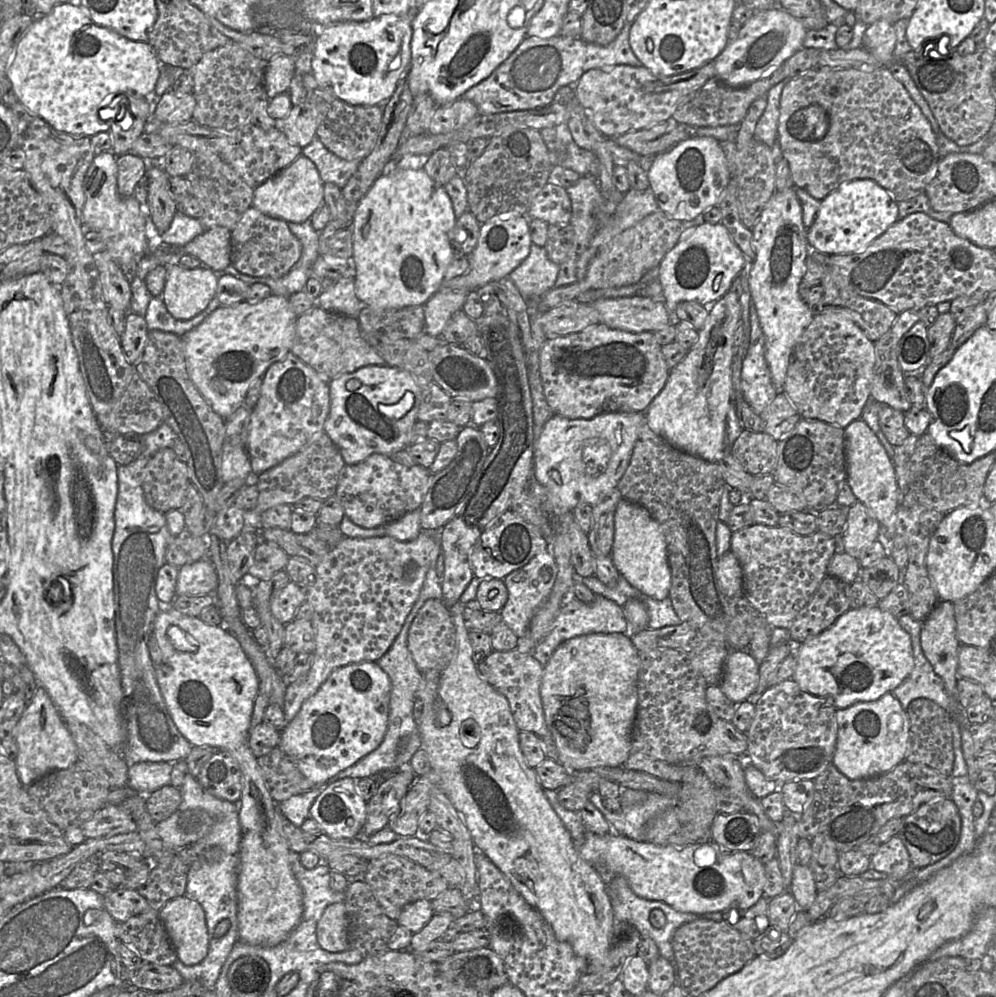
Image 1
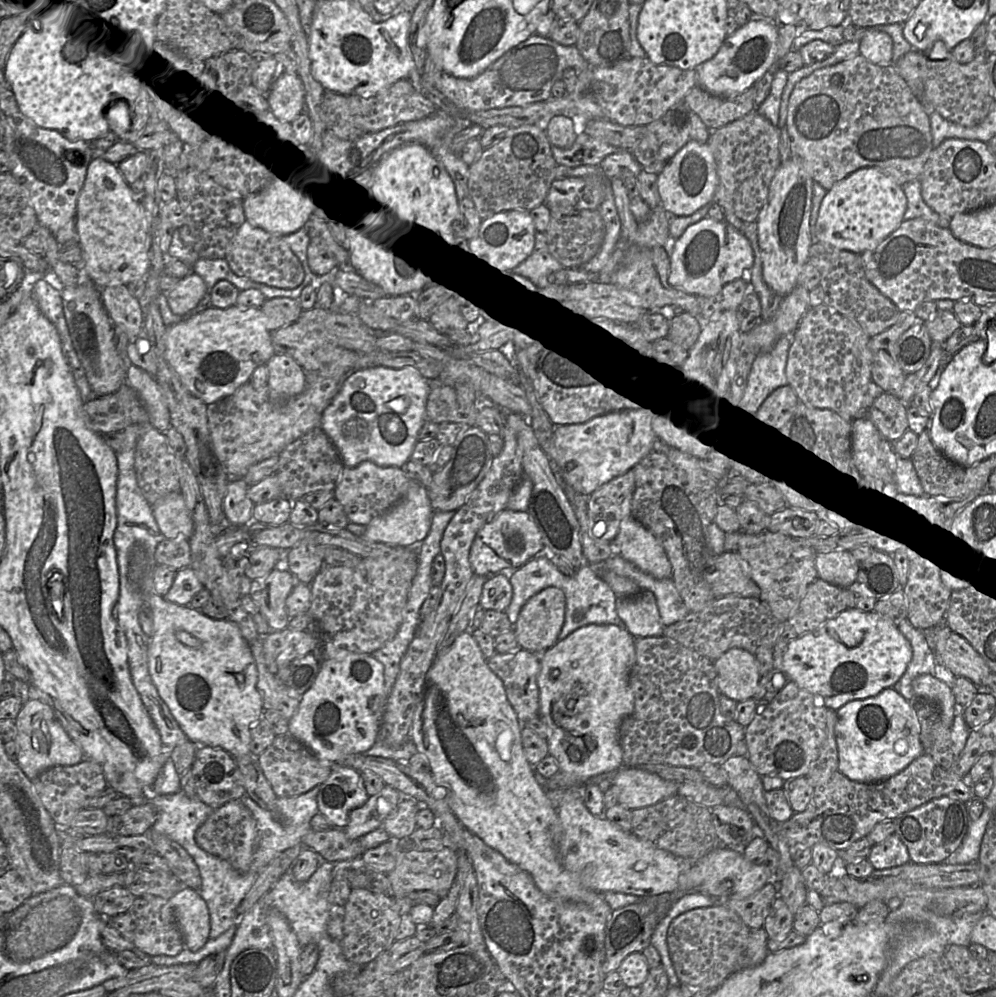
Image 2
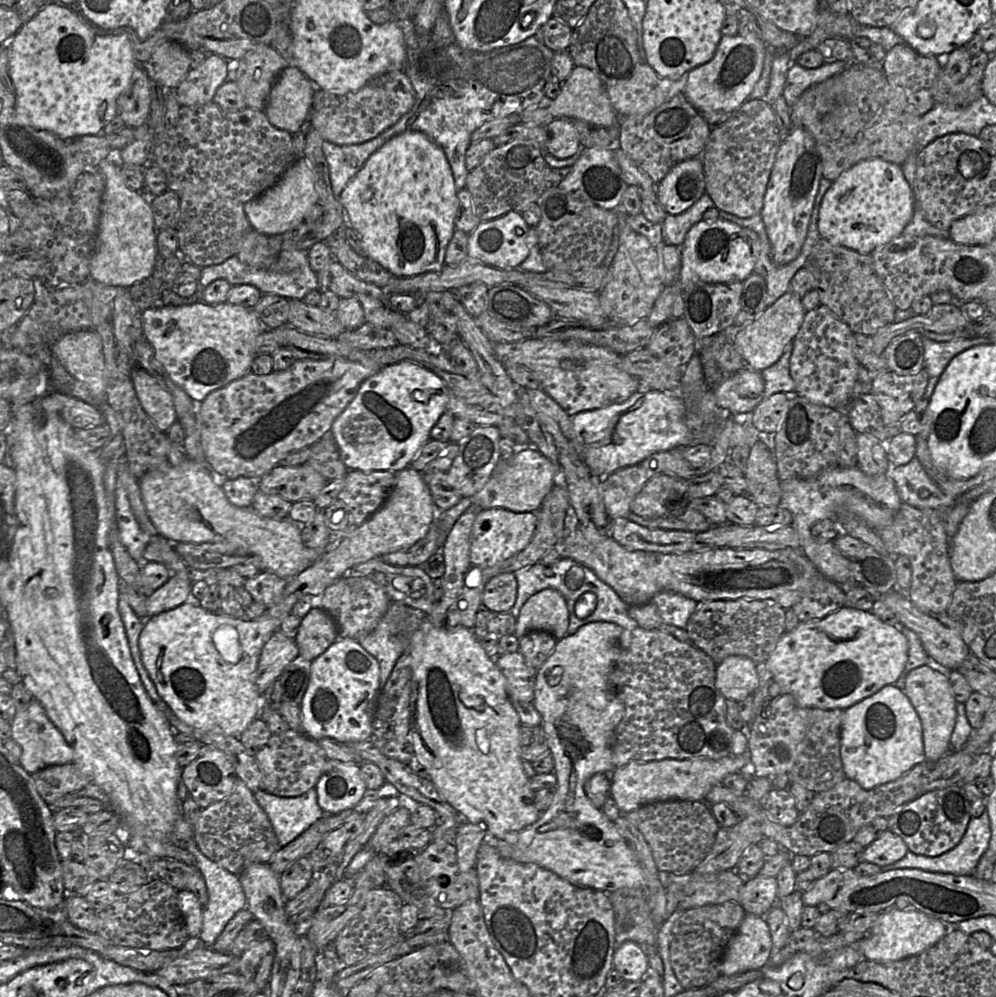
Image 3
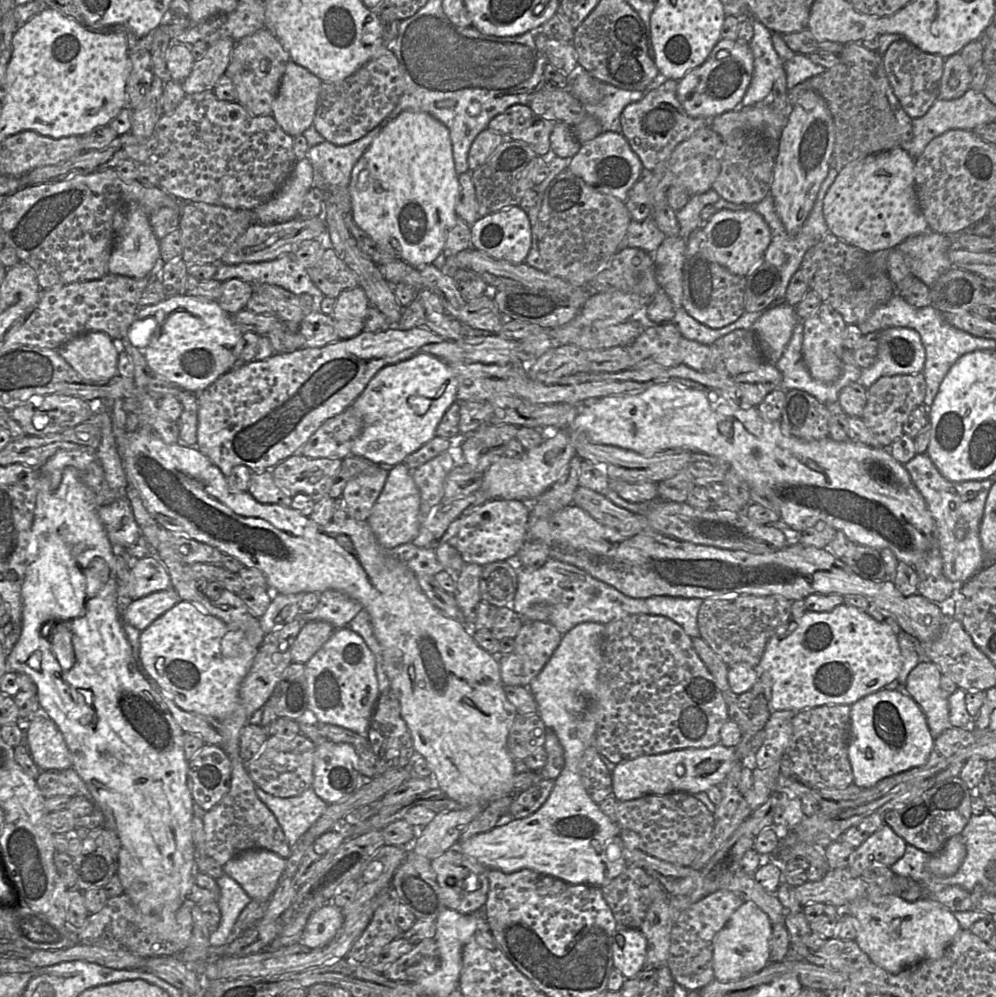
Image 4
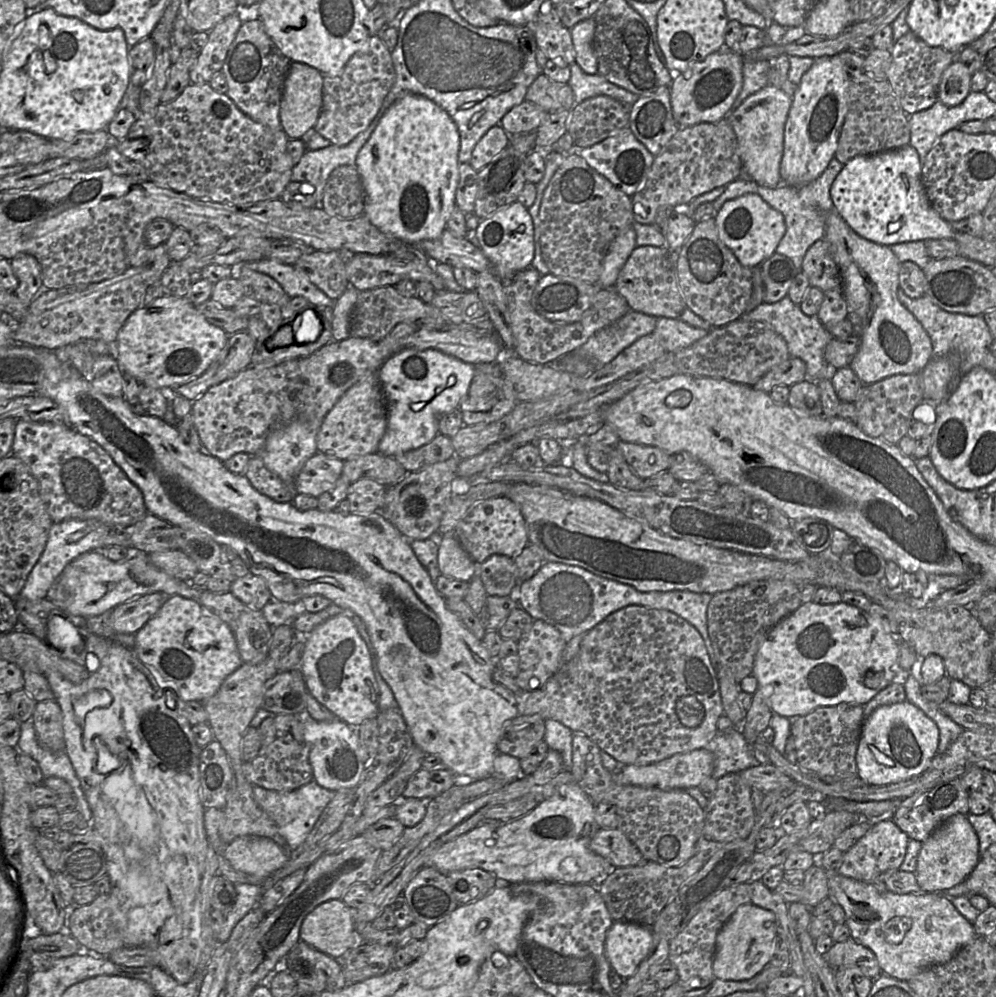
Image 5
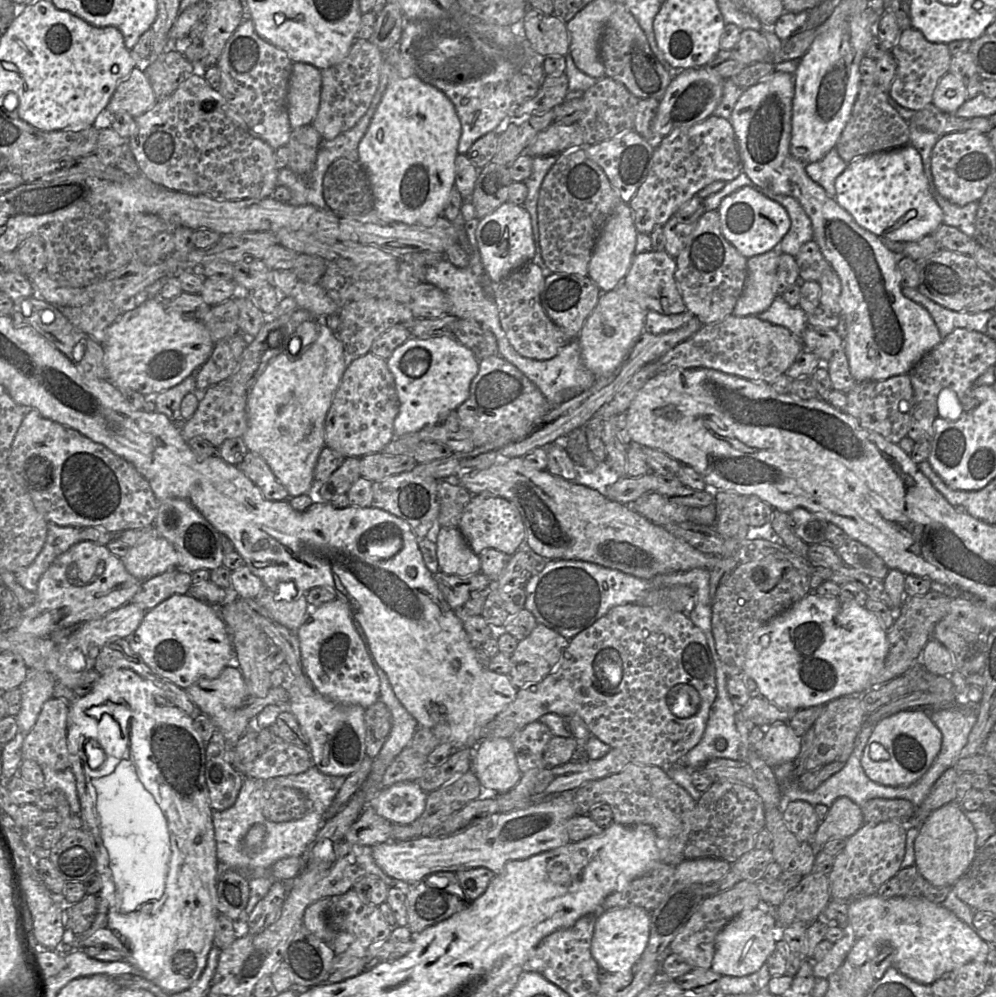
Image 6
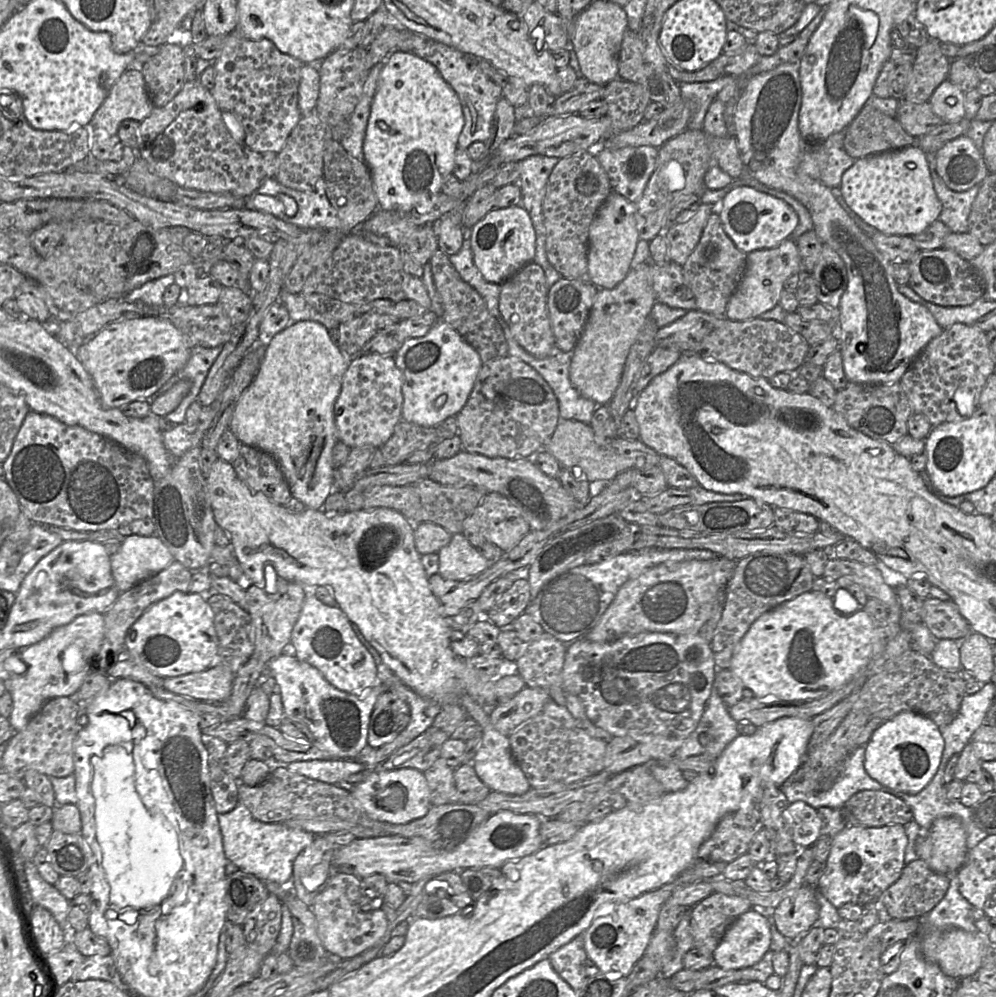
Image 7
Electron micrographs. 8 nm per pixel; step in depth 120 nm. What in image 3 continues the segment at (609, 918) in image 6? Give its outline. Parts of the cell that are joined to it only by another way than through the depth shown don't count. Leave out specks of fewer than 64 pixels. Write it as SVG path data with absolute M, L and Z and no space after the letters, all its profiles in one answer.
M625 941L615 949L613 968L627 981L642 980L649 972L646 947Z

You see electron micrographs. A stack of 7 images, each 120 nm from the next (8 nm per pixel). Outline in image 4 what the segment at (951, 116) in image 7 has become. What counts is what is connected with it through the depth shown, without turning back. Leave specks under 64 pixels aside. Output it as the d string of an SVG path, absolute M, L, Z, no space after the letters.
M960 53L945 59L940 79L938 99L954 100L962 97L970 88L971 72Z

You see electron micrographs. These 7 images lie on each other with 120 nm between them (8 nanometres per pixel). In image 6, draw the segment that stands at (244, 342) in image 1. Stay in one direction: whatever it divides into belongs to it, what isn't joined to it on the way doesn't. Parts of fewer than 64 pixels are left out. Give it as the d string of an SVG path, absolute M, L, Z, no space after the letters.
M159 296L150 297L140 307L124 313L107 329L106 340L101 344L104 348L104 362L109 381L121 392L133 390L147 395L168 390L197 372L213 351L215 342L202 321L167 309L164 304L165 301Z

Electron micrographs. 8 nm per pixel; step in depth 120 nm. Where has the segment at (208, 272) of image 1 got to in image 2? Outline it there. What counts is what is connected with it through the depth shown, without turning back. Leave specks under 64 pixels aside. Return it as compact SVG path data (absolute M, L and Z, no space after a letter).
M195 272L181 278L170 291L162 291L167 296L173 314L185 315L197 306L206 294L208 287Z

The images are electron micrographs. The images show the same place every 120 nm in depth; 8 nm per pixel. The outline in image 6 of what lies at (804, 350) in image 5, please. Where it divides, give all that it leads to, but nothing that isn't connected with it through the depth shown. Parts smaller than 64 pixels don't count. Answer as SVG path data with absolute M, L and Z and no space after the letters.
M776 296L767 310L755 316L772 324L786 327L800 339L806 328L809 326L807 313L799 306L790 306L782 296Z

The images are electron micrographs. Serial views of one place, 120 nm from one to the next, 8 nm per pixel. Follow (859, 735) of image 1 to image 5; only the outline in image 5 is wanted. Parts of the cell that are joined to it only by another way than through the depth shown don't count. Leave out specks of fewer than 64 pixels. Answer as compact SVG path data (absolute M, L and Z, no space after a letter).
M909 701L880 706L863 723L856 753L857 775L876 786L918 776L929 768L938 753L939 736L936 723Z

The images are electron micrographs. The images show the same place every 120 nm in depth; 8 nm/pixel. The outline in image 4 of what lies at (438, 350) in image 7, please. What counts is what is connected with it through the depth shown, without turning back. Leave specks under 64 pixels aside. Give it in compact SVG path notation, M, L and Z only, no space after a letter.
M428 353L383 367L350 405L363 423L362 431L353 443L351 455L362 456L381 467L393 467L403 463L408 455L435 437L443 415L457 401L457 386L458 380L451 366Z

